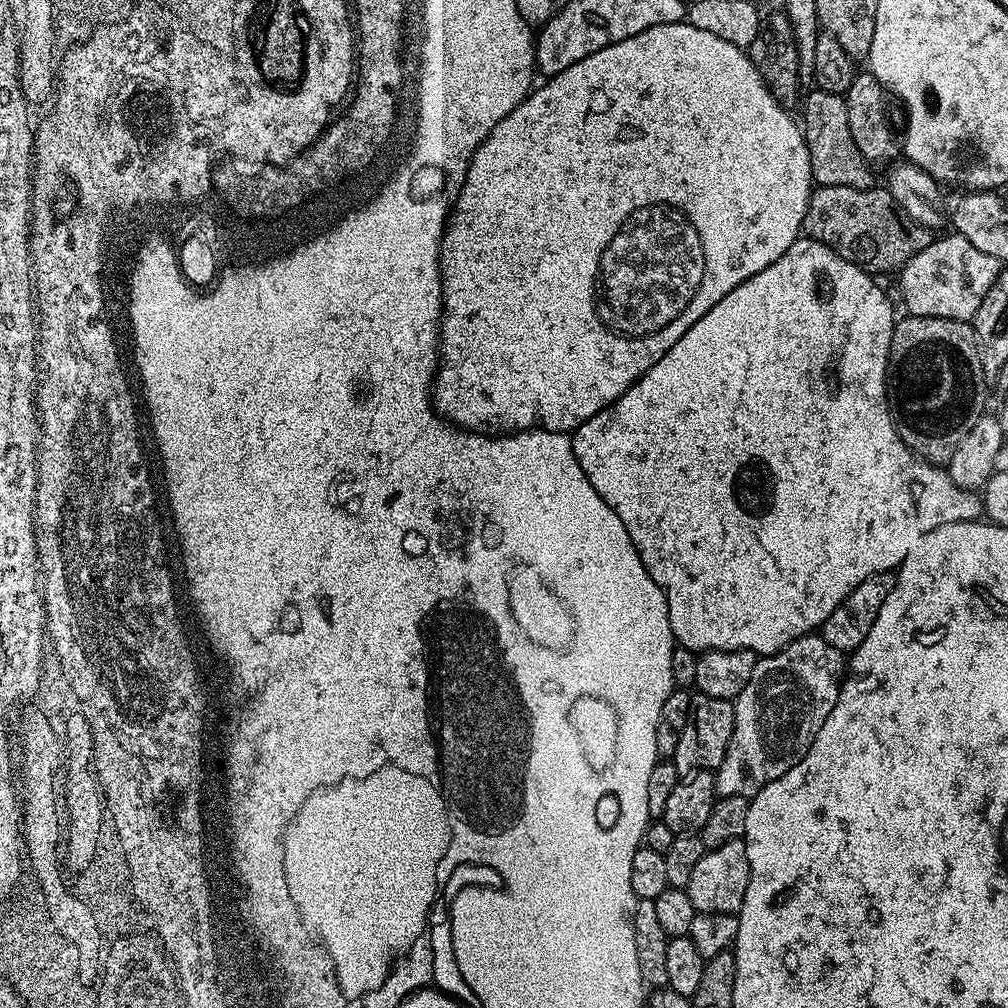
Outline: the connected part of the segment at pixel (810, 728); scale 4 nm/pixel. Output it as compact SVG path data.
M820 634L803 636L781 652L759 657L751 682L734 701L734 730L726 758L714 772L717 793L751 798L799 762L822 730L822 722L830 718L845 672L845 653L830 646Z

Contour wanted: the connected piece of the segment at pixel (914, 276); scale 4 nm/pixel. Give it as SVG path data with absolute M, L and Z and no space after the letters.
M947 234L933 239L926 250L918 250L910 262L899 269L900 288L904 291L904 312L909 316L933 316L971 321L986 290L994 284L1002 267L1001 261L982 254L966 238Z

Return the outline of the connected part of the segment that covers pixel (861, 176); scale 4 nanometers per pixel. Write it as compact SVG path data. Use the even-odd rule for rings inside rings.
M816 88L808 97L806 96L803 97L805 100L802 131L806 146L810 150L813 181L821 188L850 186L858 190L866 190L873 187L874 168L866 158L862 158L862 150L858 150L858 145L854 143L854 137L850 134L850 122L846 115L843 95Z

